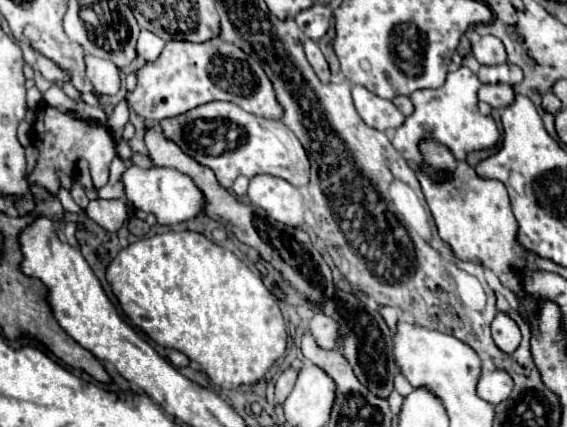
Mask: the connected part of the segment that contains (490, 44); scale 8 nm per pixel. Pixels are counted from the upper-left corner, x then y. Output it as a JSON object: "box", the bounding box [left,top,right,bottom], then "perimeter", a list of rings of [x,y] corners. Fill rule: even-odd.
{"box":[472,36,506,64],"perimeter":[[[482,36],[478,42],[472,44],[472,52],[480,64],[504,64],[506,62],[506,48],[502,40],[496,36]]]}

